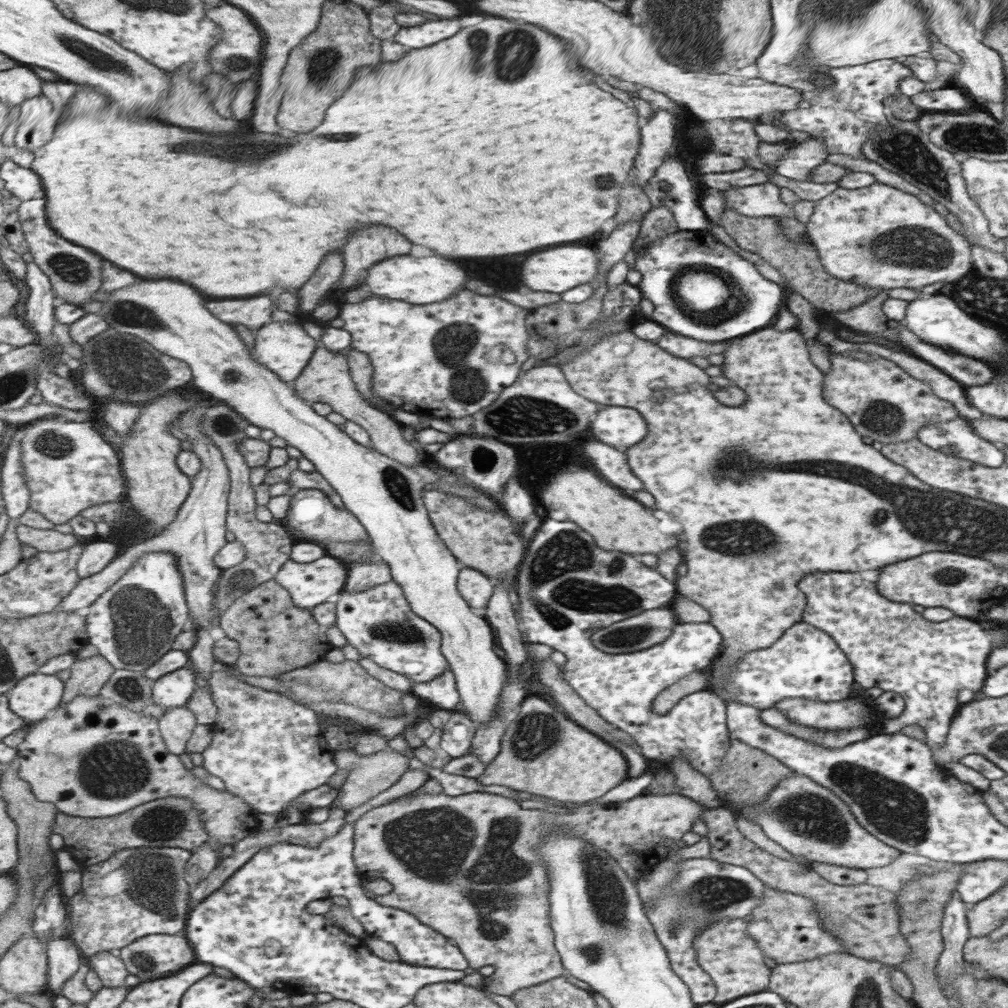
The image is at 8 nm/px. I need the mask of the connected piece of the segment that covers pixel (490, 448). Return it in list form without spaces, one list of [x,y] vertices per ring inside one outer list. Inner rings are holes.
[[[476,435],[458,436],[448,442],[444,448],[429,456],[439,465],[464,477],[468,483],[486,491],[495,501],[502,504],[503,490],[510,477],[518,473],[516,466],[516,450],[514,446],[494,437],[478,437]]]

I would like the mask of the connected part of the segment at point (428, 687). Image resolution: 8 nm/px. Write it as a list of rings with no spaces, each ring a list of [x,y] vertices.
[[[450,668],[433,681],[413,684],[411,693],[418,698],[420,703],[442,714],[452,712],[454,706],[461,701],[456,677]]]

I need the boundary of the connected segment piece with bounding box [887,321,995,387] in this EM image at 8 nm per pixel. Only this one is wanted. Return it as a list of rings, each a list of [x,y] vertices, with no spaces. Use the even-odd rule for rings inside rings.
[[[893,321],[887,325],[900,333],[897,340],[906,350],[943,370],[964,387],[980,386],[989,383],[995,377],[994,368],[988,364],[966,355],[954,352],[951,354],[942,347],[927,343],[914,332],[910,332],[900,321]]]

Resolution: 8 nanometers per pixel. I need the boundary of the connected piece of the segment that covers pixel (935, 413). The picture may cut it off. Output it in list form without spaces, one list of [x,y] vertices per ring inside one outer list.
[[[830,353],[832,369],[825,375],[825,399],[849,417],[856,429],[881,445],[918,439],[919,428],[959,416],[950,402],[934,395],[930,385],[910,376],[884,357],[860,360],[847,354]]]

